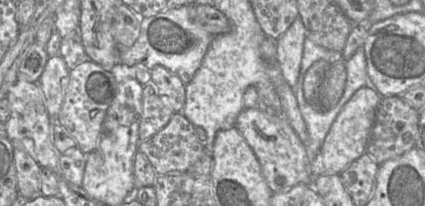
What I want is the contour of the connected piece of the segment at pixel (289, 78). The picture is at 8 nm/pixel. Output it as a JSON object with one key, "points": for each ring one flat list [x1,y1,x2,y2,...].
{"points":[[297,17,291,26,276,39,277,67,290,87,294,87,300,77,303,45,306,37,306,28,300,17]]}

